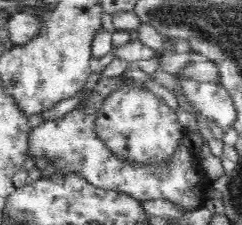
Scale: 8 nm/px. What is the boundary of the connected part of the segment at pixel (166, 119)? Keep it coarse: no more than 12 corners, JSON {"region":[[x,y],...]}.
{"region":[[131,84],[97,133],[131,162],[166,162],[185,134],[164,100]]}

